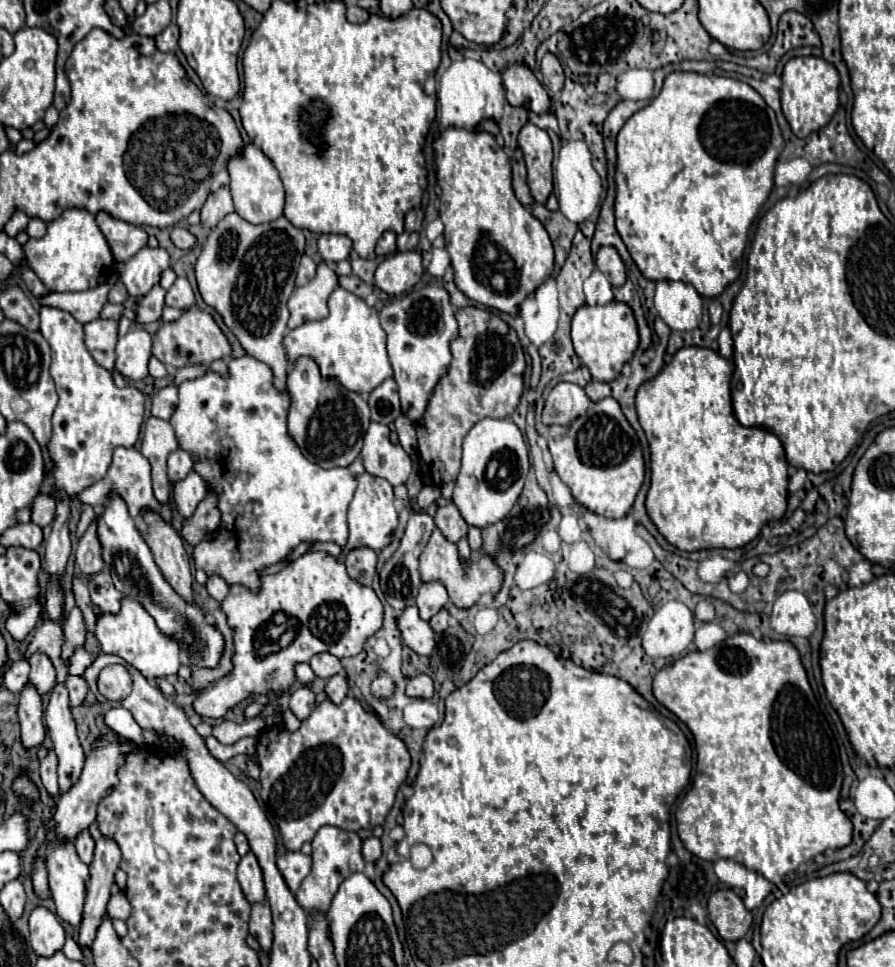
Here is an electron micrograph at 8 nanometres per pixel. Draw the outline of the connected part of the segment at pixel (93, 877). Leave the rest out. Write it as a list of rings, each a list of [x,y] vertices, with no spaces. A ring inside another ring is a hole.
[[[100,837],[98,843],[100,845],[96,845],[94,859],[90,863],[90,881],[78,937],[78,943],[82,947],[90,947],[90,939],[94,939],[94,927],[98,927],[102,911],[106,911],[106,903],[110,899],[110,885],[114,883],[114,871],[118,869],[118,863],[122,859],[120,847],[112,837]]]

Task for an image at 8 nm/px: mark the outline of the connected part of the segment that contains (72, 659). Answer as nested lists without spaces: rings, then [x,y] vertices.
[[[78,647],[68,657],[68,673],[70,675],[78,675],[78,677],[84,677],[84,671],[92,665],[92,661],[94,661],[94,657],[84,647]]]

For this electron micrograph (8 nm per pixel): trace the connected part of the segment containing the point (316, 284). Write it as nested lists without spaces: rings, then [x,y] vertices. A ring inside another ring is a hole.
[[[324,261],[318,263],[316,277],[308,285],[296,287],[288,301],[288,309],[290,309],[288,329],[296,329],[306,321],[324,319],[328,315],[326,301],[336,287],[338,287],[338,277],[334,269]]]

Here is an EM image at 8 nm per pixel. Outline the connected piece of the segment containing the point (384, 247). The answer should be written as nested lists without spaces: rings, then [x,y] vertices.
[[[386,231],[386,233],[380,237],[378,245],[376,245],[376,255],[384,257],[384,255],[392,255],[392,253],[396,253],[396,233]]]

